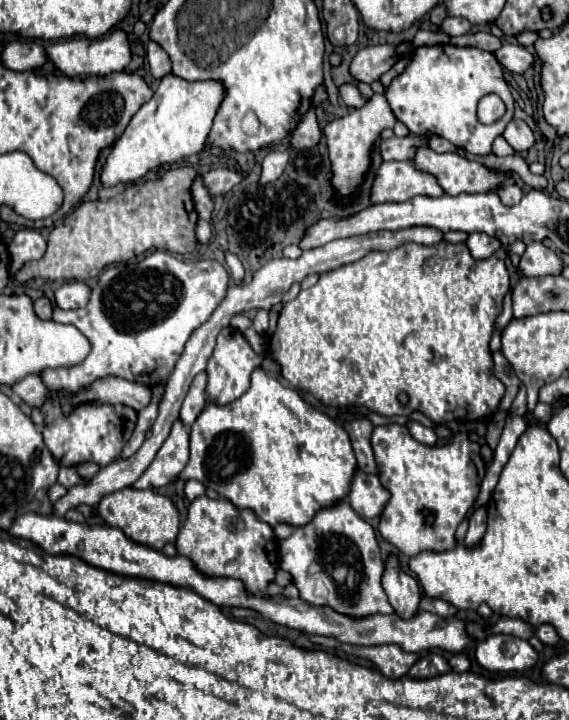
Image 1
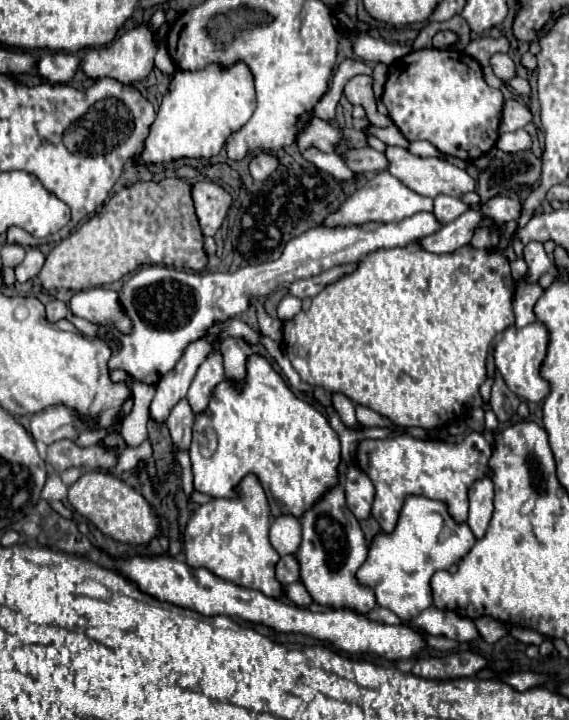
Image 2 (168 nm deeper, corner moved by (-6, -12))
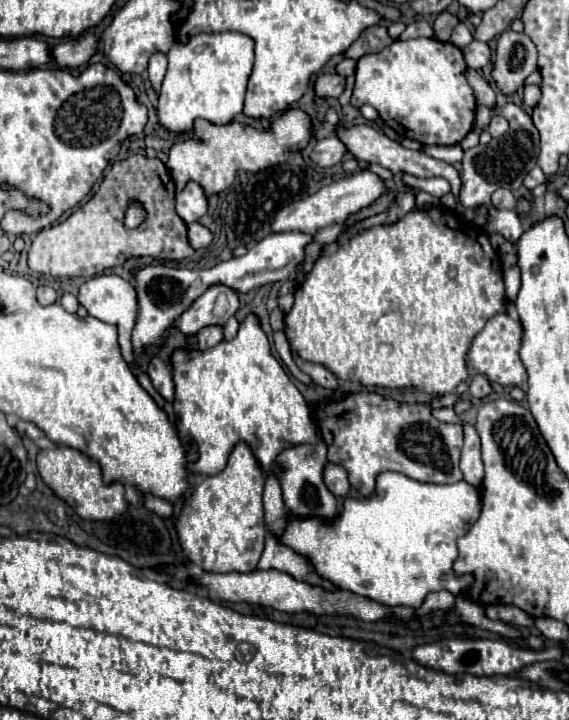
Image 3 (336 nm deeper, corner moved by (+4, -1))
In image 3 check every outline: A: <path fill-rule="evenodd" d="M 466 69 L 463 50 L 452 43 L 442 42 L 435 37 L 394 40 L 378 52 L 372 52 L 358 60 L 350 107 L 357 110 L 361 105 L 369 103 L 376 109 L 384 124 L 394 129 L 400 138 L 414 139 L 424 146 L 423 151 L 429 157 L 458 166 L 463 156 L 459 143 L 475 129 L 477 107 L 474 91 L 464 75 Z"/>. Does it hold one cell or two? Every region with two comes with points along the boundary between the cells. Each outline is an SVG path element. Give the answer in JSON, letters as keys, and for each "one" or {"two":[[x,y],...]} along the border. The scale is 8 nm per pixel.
{"A":{"two":[[458,144],[426,144],[424,146]]}}

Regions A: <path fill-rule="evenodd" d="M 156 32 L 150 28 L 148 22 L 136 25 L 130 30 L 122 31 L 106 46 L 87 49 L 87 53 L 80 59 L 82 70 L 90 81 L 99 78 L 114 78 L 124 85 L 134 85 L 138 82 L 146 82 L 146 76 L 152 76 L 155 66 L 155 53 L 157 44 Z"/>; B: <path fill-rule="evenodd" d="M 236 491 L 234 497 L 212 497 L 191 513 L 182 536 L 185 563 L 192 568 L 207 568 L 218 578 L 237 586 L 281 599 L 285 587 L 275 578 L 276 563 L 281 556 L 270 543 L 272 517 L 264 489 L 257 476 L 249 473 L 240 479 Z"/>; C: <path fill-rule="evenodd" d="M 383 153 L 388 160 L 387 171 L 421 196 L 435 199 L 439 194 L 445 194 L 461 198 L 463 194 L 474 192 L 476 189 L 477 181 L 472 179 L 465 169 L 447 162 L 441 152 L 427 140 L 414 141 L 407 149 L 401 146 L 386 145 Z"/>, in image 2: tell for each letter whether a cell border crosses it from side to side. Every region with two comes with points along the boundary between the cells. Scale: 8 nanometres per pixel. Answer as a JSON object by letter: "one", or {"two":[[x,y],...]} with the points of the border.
{"A":"one","B":"one","C":{"two":[[407,148],[411,153],[422,157],[441,156]]}}

